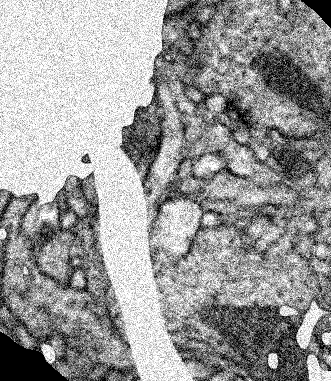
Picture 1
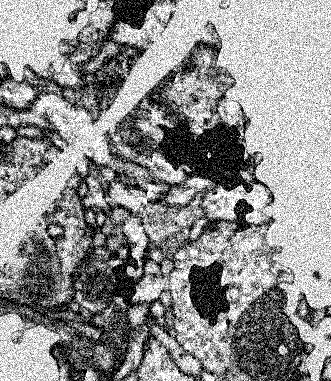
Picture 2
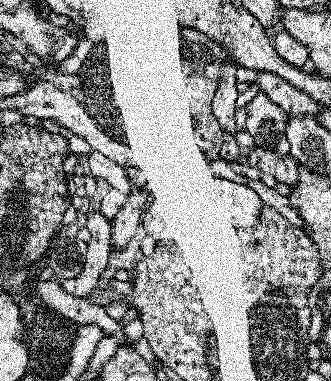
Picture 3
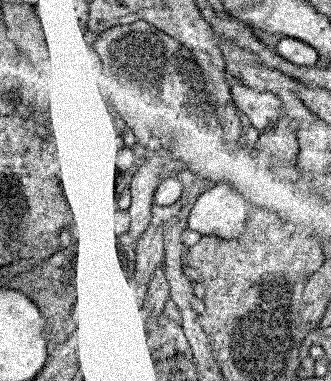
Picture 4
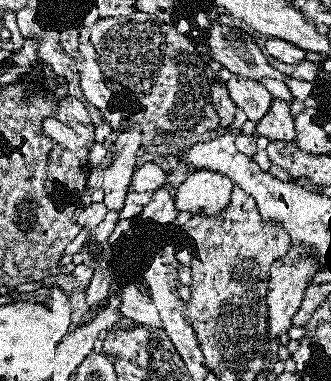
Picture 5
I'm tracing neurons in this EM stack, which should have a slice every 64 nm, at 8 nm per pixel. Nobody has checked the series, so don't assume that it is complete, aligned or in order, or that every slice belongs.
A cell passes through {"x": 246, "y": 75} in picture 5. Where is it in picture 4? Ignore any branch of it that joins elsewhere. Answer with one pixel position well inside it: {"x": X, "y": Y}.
{"x": 245, "y": 69}

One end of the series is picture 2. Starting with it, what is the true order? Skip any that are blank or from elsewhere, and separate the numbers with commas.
2, 3, 1, 4, 5

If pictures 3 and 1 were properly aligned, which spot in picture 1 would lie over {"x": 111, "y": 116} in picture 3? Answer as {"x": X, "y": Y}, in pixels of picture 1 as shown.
{"x": 139, "y": 117}

